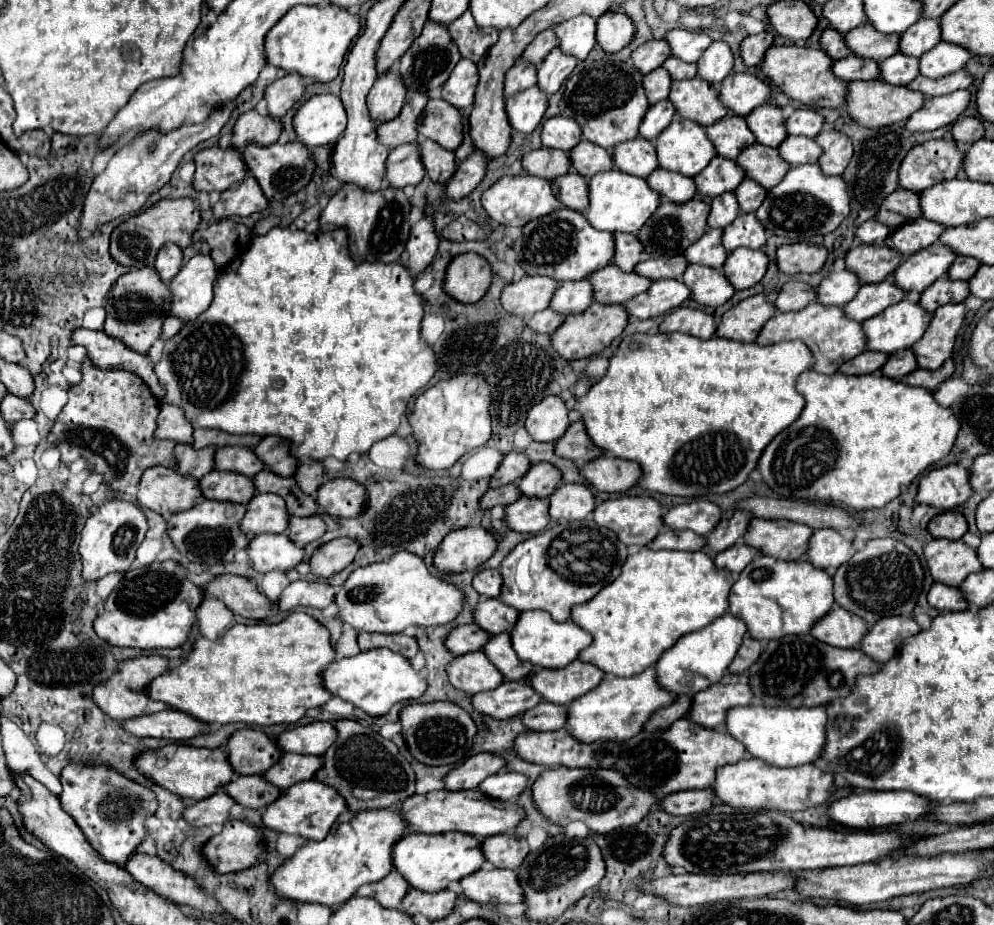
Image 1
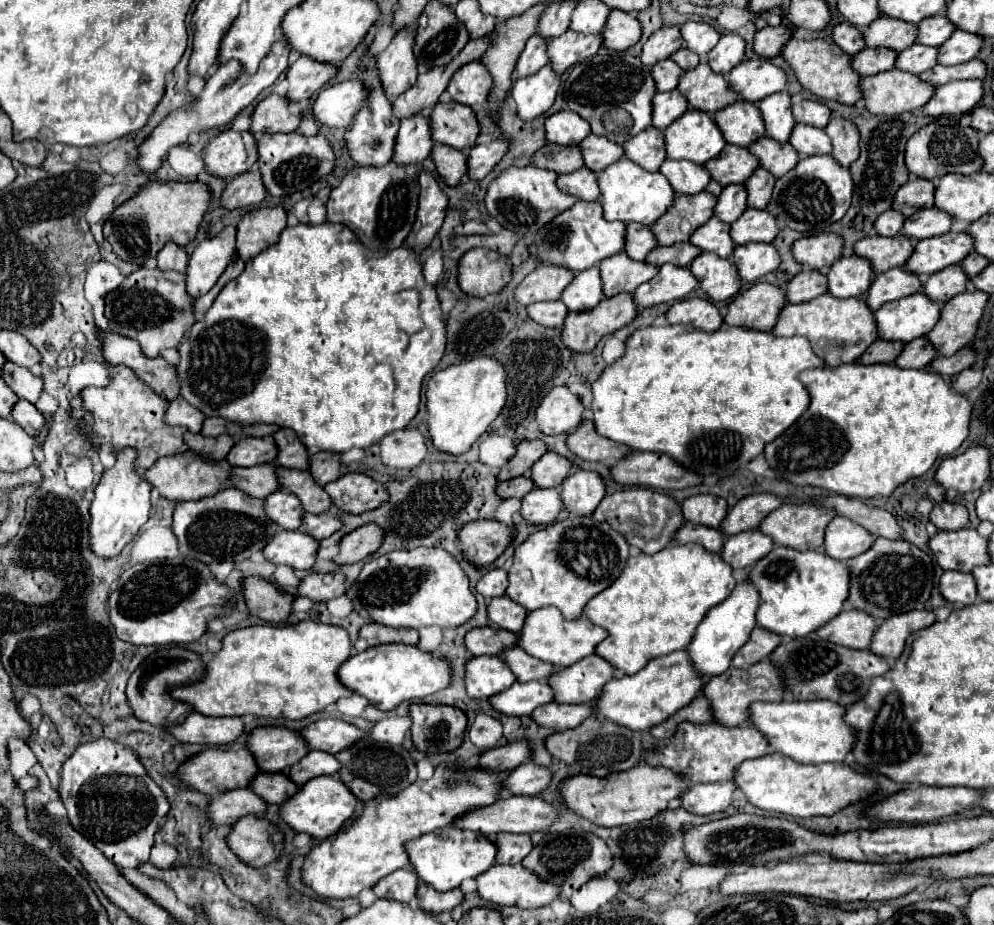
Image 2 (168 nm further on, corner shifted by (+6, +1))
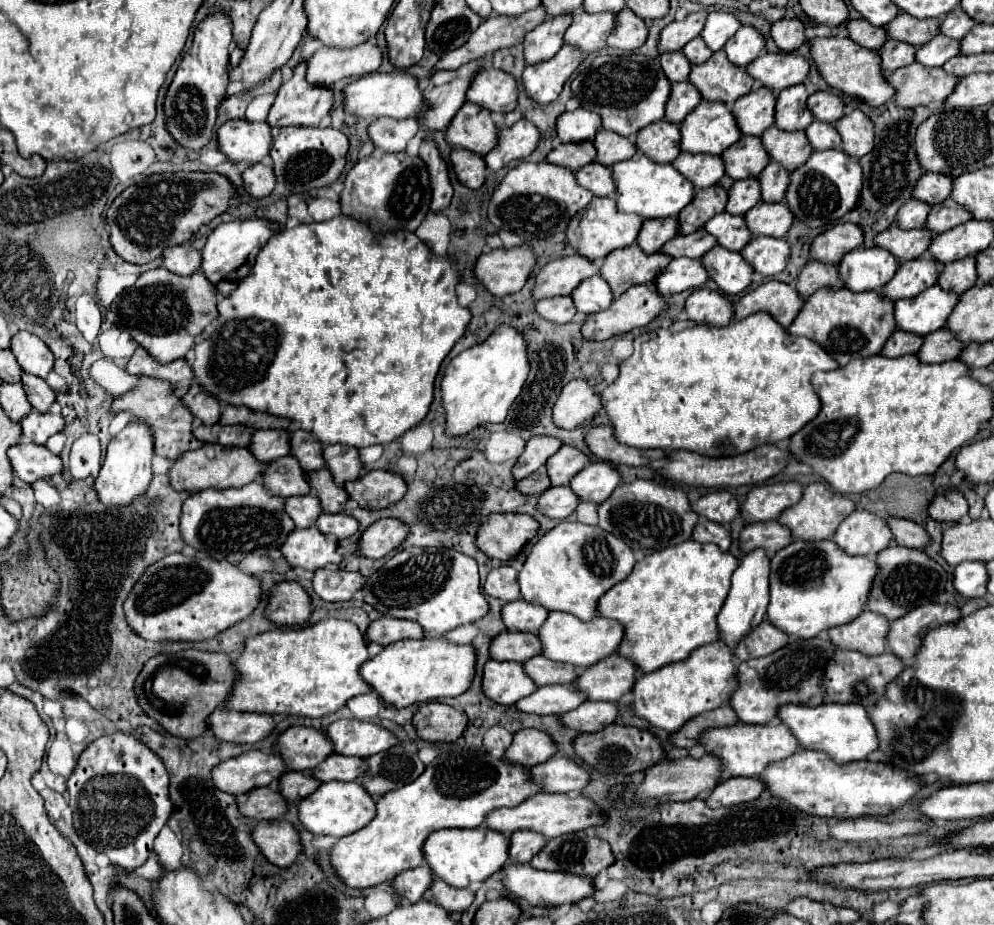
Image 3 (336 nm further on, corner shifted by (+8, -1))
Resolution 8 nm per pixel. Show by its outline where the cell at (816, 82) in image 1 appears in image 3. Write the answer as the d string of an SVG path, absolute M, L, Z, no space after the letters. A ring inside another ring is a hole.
M808 38L806 42L810 46L810 58L828 86L846 96L854 96L868 106L880 106L892 100L894 90L886 84L884 74L878 70L878 54L874 50L866 50L854 42L848 42L848 38Z

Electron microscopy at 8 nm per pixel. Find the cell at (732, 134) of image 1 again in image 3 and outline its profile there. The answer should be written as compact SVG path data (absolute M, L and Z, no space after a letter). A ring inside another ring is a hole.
M756 86L750 94L738 98L732 104L732 114L742 134L760 136L770 124L774 124L774 104L774 92L764 90L762 86Z

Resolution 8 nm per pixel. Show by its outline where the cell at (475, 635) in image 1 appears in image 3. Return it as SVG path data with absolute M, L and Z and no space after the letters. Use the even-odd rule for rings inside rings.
M502 632L490 642L492 660L514 660L524 662L532 656L538 656L542 650L536 634L530 632Z

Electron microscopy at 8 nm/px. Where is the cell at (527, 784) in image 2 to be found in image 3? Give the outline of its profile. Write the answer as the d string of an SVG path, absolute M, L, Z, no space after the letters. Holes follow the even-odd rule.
M552 756L550 760L530 768L530 780L542 786L542 792L580 792L588 782L588 772L566 756Z

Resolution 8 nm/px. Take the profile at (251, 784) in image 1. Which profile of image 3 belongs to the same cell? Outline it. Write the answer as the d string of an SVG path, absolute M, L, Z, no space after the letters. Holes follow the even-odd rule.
M284 772L278 784L278 792L282 794L282 798L286 798L288 802L298 802L300 798L312 794L320 782L316 778L310 778L310 774L306 772Z

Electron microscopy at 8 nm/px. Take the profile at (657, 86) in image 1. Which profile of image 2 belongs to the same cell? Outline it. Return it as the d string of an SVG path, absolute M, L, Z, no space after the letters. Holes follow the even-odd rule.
M670 58L666 60L660 60L658 64L654 64L652 68L652 76L656 80L656 88L658 92L668 92L668 90L674 90L678 86L678 80L682 76L682 68L678 68L678 64Z

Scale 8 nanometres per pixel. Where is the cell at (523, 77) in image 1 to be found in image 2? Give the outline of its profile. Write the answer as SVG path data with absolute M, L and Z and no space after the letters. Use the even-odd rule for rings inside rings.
M532 34L526 42L526 48L522 50L522 54L518 58L516 76L524 78L524 76L530 76L530 74L538 72L542 66L546 66L548 64L546 48L548 48L548 40L544 40L538 34Z

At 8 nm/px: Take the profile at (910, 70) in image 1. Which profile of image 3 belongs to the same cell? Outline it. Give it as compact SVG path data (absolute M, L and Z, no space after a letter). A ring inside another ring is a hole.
M938 34L930 42L916 48L916 62L928 68L938 68L944 66L944 62L948 62L956 54L958 54L958 40Z

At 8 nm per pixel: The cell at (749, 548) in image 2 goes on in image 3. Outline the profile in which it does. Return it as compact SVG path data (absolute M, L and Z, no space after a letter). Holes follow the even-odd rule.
M758 522L758 524L748 524L740 532L740 552L748 554L756 548L766 550L766 554L774 554L780 548L788 546L792 542L790 530L784 526L778 526L778 522Z

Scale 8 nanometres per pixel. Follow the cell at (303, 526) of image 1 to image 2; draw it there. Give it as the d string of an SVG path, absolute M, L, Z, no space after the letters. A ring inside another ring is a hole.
M326 512L324 514L304 514L304 524L316 540L328 538L342 528L342 520Z

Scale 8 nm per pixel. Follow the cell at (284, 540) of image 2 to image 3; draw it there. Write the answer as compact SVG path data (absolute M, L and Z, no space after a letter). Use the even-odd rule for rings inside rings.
M316 526L304 530L292 530L286 542L282 544L280 552L288 560L292 568L304 570L318 570L326 564L338 564L342 556L336 552L336 542L326 542L326 536L316 530Z

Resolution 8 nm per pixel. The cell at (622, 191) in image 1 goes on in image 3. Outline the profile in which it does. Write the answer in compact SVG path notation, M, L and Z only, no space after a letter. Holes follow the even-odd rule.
M640 154L612 166L616 184L616 208L622 214L638 214L642 218L670 218L676 216L694 196L694 186L672 168L672 164L656 166Z

